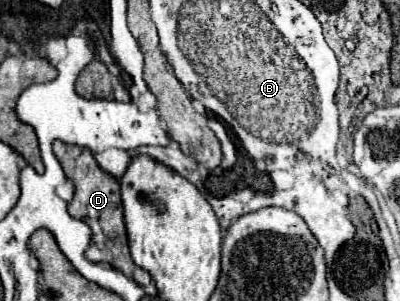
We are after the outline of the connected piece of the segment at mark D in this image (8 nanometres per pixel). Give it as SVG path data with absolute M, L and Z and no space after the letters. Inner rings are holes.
M62 141L54 143L54 155L60 161L64 173L68 179L72 179L76 193L74 199L68 203L68 213L76 219L82 219L90 225L92 229L92 243L90 249L86 251L86 257L94 263L110 263L112 267L120 269L122 273L126 273L126 277L138 281L138 285L148 285L150 283L150 273L136 267L130 251L128 251L128 239L126 239L126 229L124 229L124 215L122 215L122 201L120 201L120 183L110 177L108 173L104 173L92 151L86 147L78 147L78 145L66 145Z

